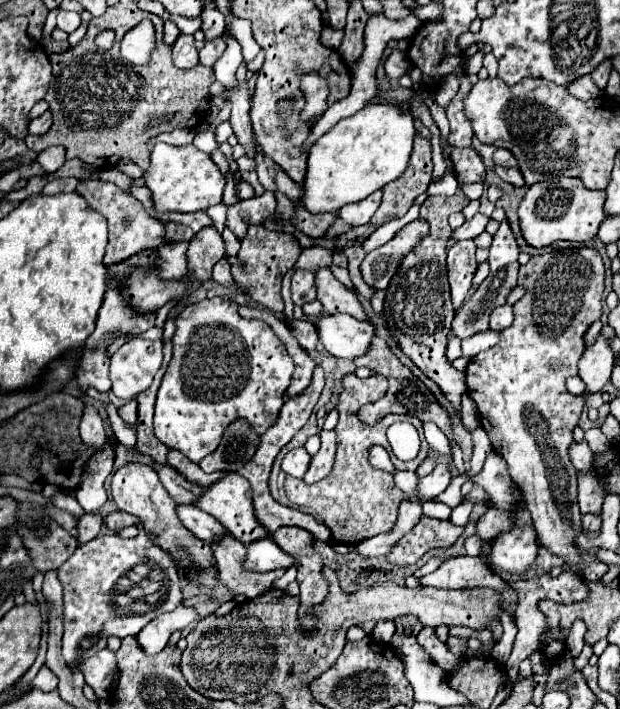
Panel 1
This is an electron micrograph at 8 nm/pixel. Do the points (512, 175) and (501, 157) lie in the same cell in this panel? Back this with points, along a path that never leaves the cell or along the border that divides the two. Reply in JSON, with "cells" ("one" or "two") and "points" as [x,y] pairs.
{"cells":"two","points":[[495,165],[502,166],[505,168],[518,167]]}

